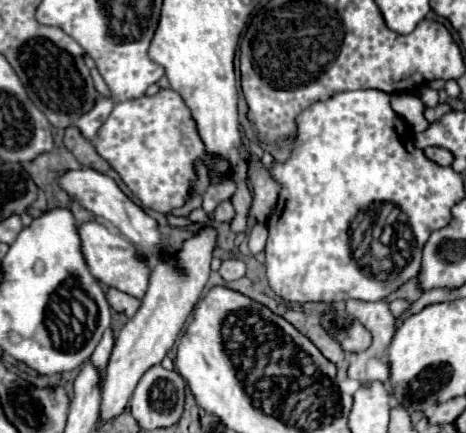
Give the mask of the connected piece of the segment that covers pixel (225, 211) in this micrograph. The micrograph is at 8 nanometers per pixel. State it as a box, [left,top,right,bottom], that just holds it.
[214,200,235,223]

